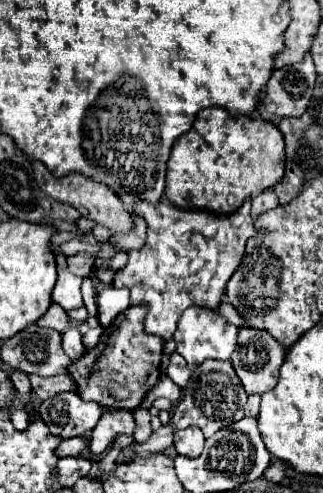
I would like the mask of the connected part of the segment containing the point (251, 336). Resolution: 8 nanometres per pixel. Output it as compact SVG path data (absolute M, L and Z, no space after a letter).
M241 327L231 363L247 393L265 393L277 385L287 349L263 329Z

